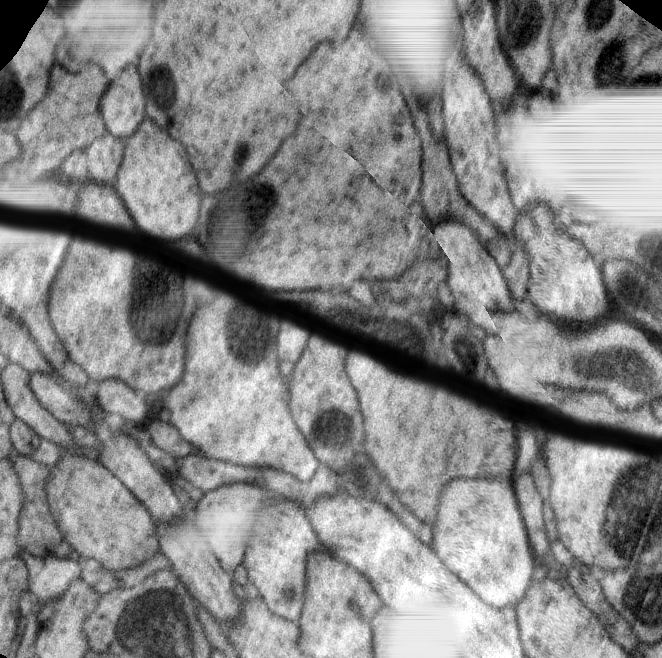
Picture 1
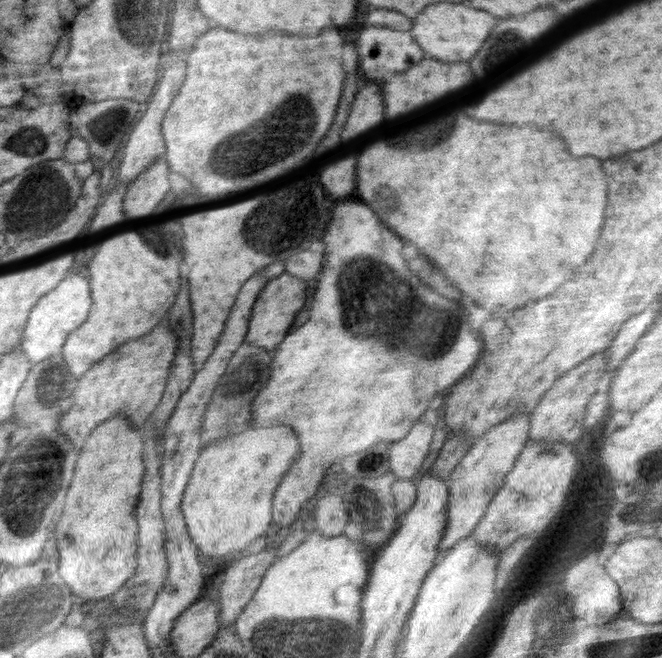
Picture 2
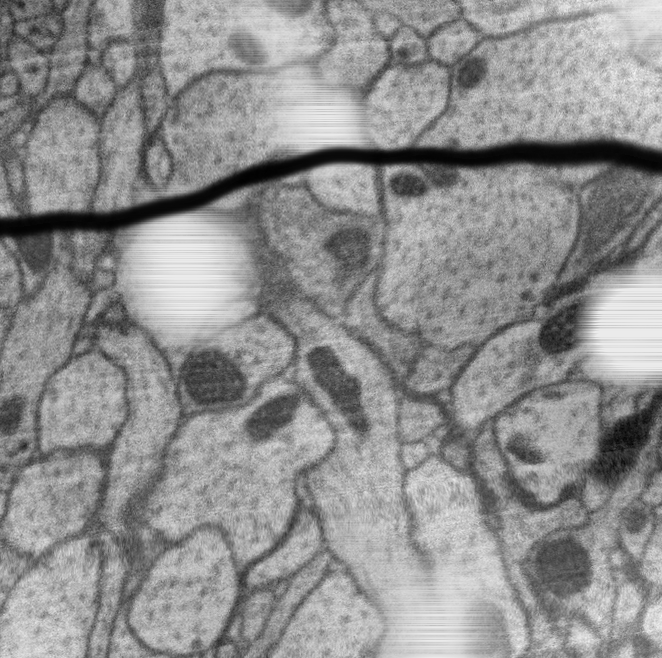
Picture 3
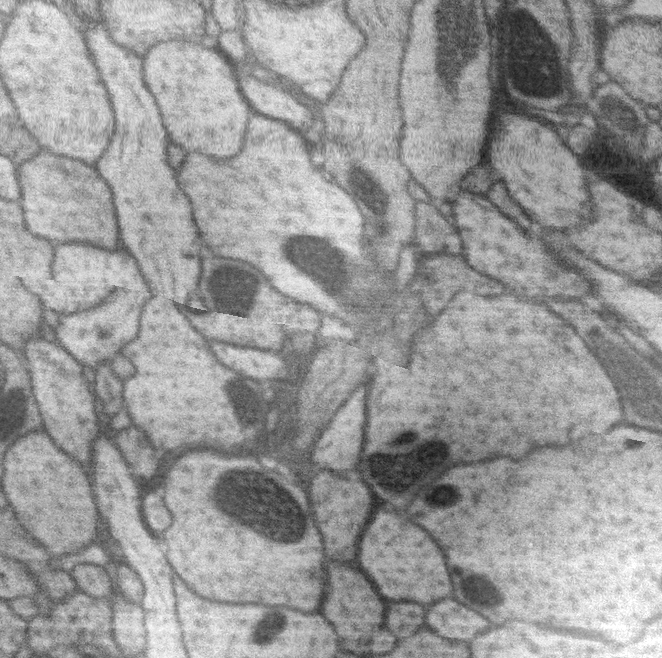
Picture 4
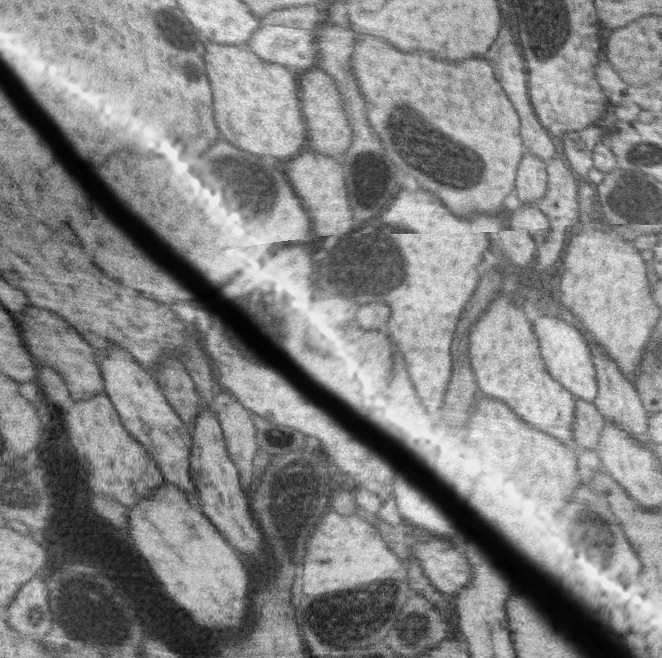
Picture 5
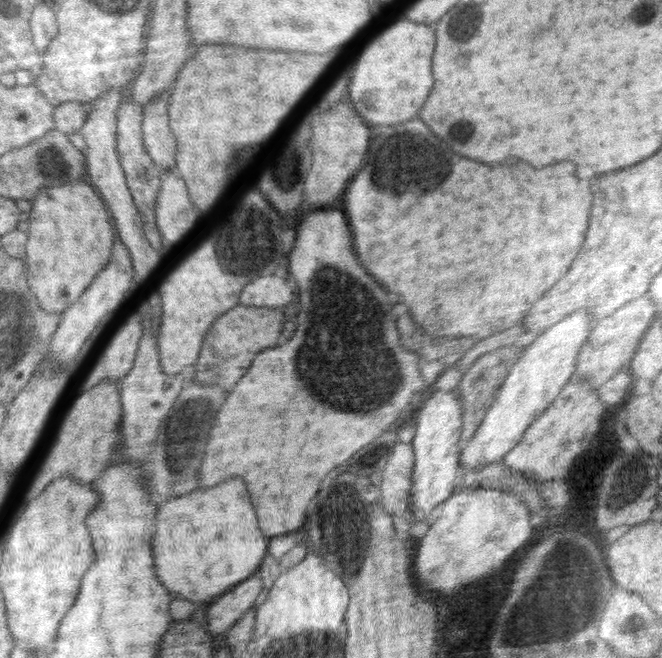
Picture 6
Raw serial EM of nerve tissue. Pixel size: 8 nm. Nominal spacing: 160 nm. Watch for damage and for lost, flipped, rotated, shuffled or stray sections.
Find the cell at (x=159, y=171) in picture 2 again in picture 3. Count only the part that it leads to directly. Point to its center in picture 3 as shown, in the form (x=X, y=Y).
(x=237, y=5)

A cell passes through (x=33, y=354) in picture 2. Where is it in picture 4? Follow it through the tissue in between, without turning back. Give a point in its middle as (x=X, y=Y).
(x=159, y=226)

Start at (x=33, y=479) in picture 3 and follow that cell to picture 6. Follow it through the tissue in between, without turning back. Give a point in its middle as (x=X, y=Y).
(x=73, y=442)

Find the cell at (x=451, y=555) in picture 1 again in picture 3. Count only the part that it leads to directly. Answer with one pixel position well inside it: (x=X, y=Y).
(x=187, y=598)

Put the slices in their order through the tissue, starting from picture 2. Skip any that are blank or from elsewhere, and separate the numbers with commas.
2, 5, 6, 1, 4, 3

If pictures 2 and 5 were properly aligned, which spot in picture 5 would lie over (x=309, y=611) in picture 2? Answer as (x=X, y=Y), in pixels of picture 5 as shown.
(x=347, y=575)

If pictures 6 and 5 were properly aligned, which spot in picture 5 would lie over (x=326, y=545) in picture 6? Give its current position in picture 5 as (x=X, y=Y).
(x=322, y=515)

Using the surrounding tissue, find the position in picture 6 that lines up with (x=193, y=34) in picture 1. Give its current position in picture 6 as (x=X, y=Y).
(x=514, y=26)

